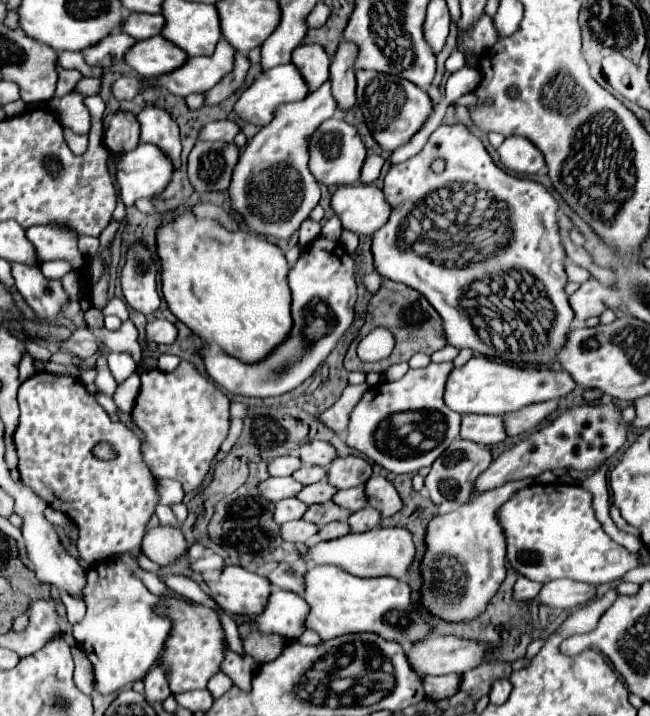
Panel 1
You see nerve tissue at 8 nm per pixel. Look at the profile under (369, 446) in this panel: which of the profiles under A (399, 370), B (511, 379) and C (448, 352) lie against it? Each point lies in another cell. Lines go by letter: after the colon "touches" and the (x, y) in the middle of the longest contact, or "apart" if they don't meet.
A: touches (395, 379)
B: touches (443, 395)
C: touches (442, 362)

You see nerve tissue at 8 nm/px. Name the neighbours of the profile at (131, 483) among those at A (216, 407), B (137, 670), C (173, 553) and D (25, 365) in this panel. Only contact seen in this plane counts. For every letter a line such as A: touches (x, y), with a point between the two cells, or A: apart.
A: touches (143, 461)
B: touches (111, 556)
C: touches (142, 537)
D: touches (28, 377)

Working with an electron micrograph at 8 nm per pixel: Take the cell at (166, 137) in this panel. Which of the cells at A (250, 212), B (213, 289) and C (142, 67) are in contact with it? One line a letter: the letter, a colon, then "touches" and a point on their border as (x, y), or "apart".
A: apart
B: apart
C: apart

